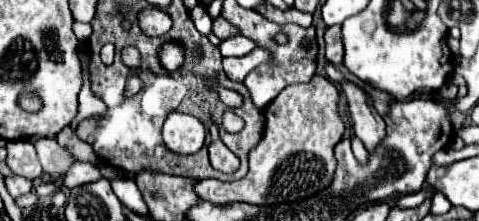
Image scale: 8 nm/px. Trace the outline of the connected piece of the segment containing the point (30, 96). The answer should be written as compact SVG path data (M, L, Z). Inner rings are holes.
M22 92L18 104L26 108L26 112L38 112L38 108L42 108L42 100L38 100L36 92Z

